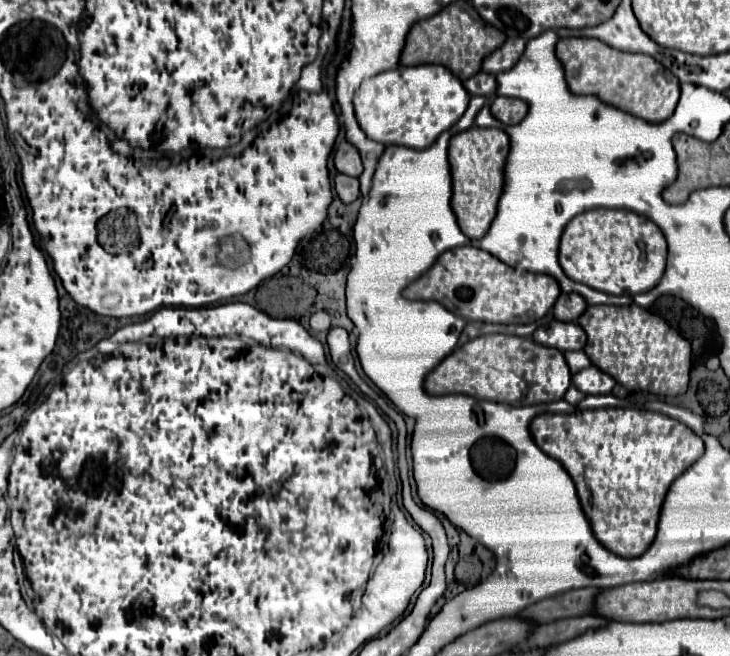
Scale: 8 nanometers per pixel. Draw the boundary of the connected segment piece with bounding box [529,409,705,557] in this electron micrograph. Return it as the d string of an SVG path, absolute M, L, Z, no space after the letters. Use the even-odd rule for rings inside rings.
M585 409L575 413L543 413L531 421L529 429L539 449L543 449L545 455L557 459L571 475L581 507L597 541L621 557L639 557L647 551L657 533L659 511L669 485L705 451L701 437L691 433L687 427L663 417L661 413L639 409Z

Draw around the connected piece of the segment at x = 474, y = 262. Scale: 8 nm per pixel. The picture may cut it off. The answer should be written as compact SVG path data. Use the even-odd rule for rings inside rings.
M457 247L445 251L425 275L403 291L407 299L437 301L465 321L485 323L533 323L551 311L559 293L561 291L553 277L519 273L477 247Z

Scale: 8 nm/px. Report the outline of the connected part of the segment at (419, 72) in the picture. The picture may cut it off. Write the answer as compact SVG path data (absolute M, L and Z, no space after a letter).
M441 65L397 67L365 79L355 91L353 107L365 135L383 145L403 145L411 149L429 147L445 129L455 125L465 113L471 95L463 83Z

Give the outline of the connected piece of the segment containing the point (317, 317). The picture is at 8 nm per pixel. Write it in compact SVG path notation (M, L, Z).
M325 311L313 313L311 319L309 319L309 325L311 325L313 331L329 331L329 327L331 327L331 317L329 317L329 313L325 313Z

